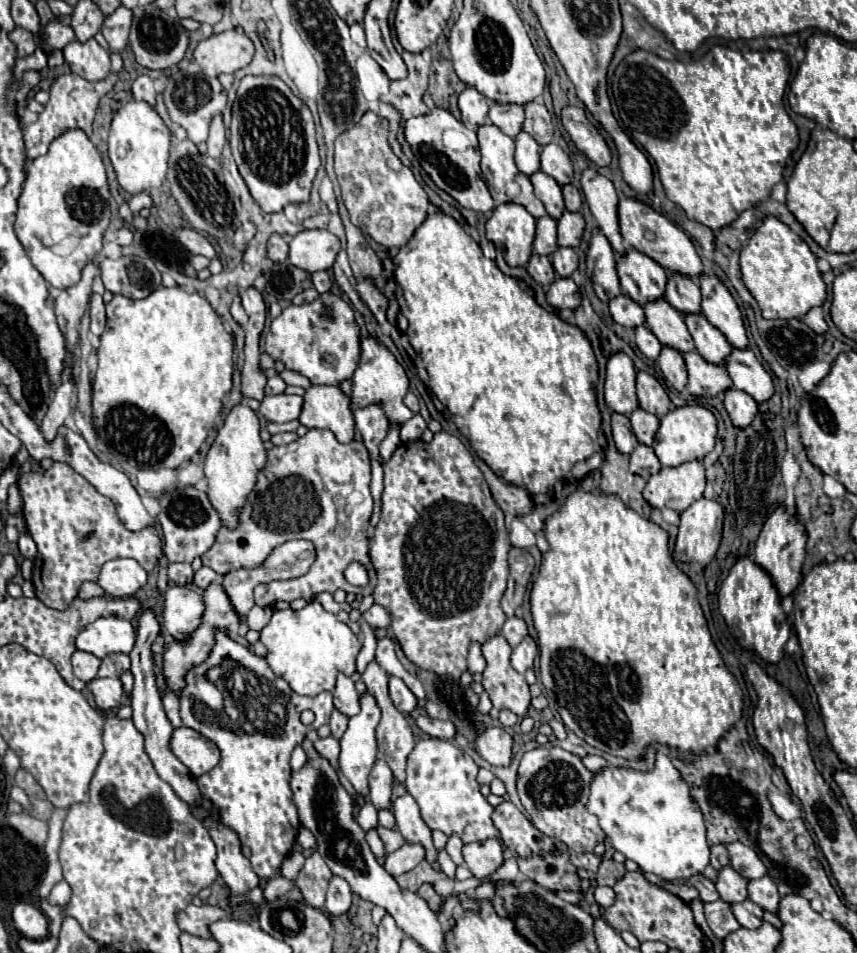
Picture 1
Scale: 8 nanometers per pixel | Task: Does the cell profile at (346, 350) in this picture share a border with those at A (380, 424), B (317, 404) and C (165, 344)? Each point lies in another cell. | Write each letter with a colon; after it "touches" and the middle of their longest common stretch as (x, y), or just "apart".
A: apart
B: touches (325, 384)
C: apart

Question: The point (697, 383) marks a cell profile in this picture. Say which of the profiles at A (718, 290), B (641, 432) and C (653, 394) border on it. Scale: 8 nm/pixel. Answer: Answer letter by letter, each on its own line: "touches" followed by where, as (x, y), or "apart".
A: apart
B: apart
C: apart

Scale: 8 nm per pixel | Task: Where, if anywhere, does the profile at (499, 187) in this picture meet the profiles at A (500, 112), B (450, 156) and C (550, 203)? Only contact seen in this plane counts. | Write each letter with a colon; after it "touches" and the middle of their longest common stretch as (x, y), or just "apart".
A: touches (501, 129)
B: touches (481, 170)
C: touches (536, 196)

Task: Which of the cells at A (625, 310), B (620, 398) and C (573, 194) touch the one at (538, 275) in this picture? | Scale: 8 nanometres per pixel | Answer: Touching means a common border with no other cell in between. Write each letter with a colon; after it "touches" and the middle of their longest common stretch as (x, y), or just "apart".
A: apart
B: apart
C: apart

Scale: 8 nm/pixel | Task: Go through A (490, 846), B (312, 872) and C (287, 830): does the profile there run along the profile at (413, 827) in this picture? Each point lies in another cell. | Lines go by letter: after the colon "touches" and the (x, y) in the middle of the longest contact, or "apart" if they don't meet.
A: apart
B: apart
C: apart

